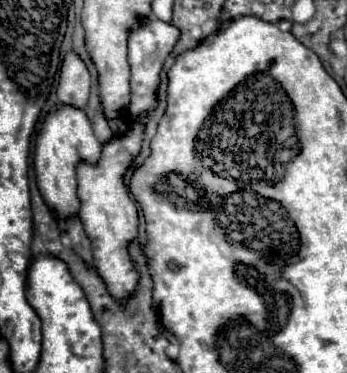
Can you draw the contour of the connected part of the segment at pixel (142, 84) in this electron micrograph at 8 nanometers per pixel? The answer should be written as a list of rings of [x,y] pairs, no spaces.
[[[144,17],[140,21],[140,27],[130,31],[130,35],[128,35],[128,63],[130,63],[130,71],[132,71],[132,77],[130,77],[132,101],[130,101],[128,113],[132,119],[138,115],[146,115],[156,105],[156,89],[160,83],[160,69],[162,69],[164,59],[176,45],[178,37],[180,37],[180,31],[174,25],[154,19],[154,17]]]

